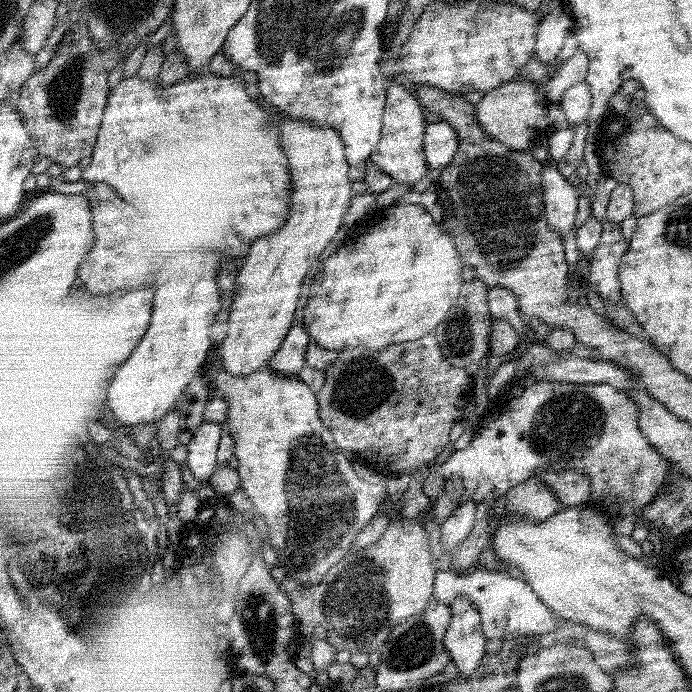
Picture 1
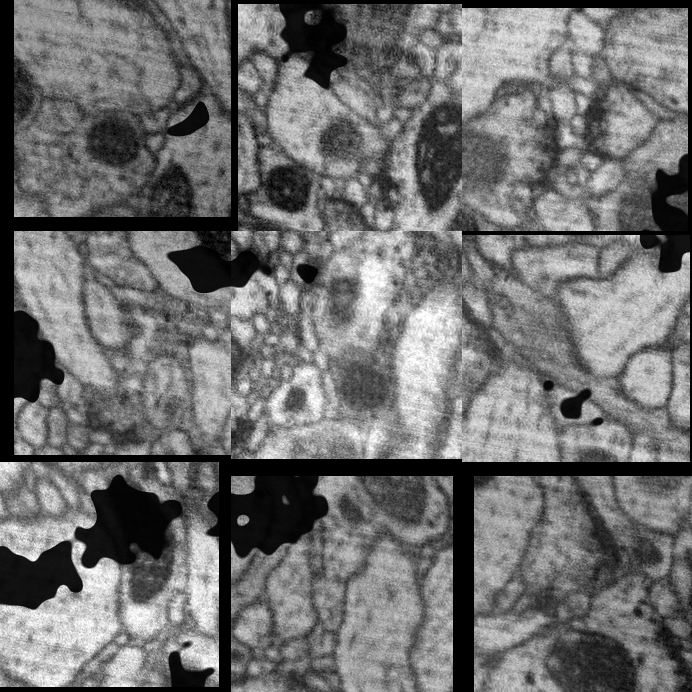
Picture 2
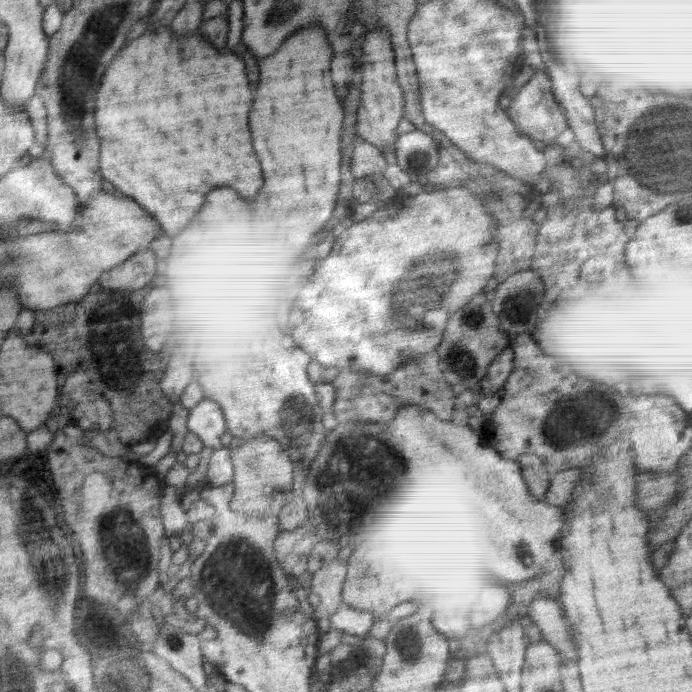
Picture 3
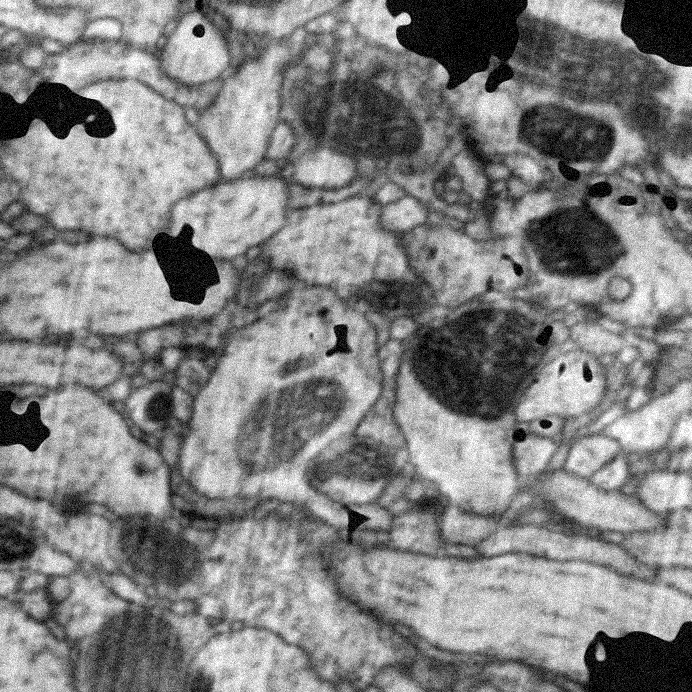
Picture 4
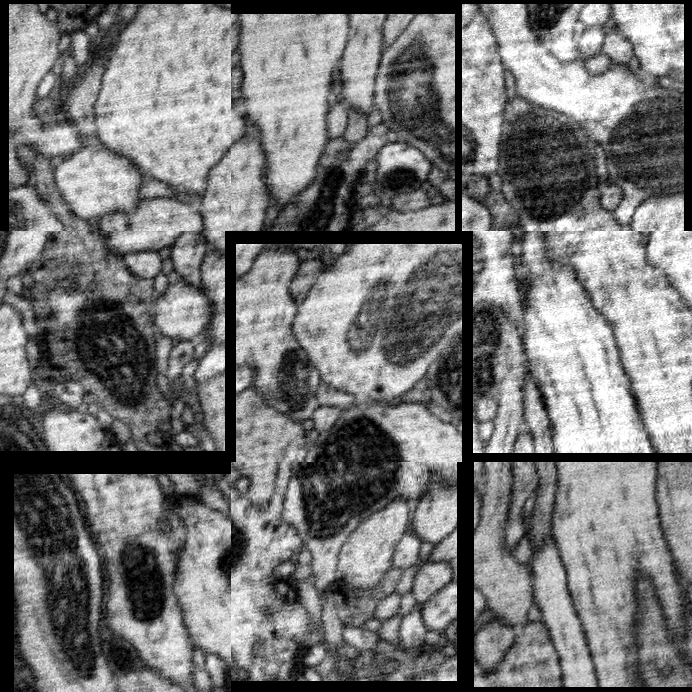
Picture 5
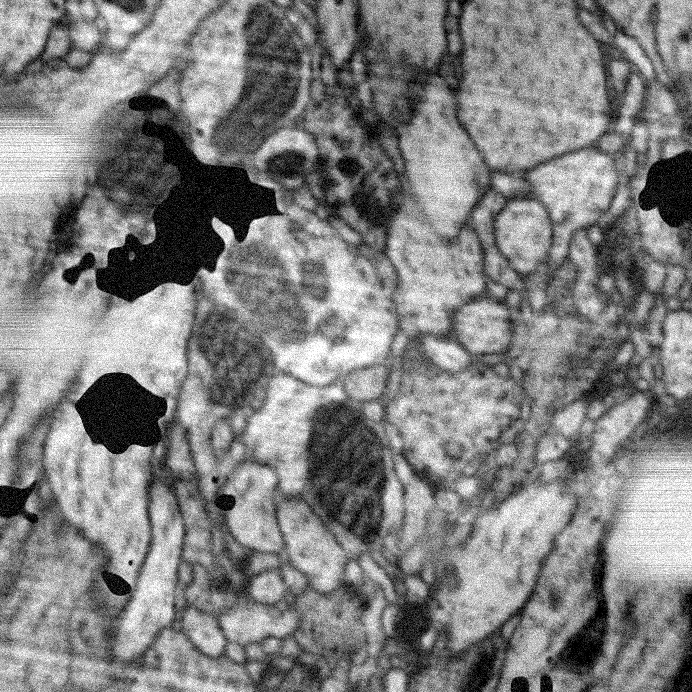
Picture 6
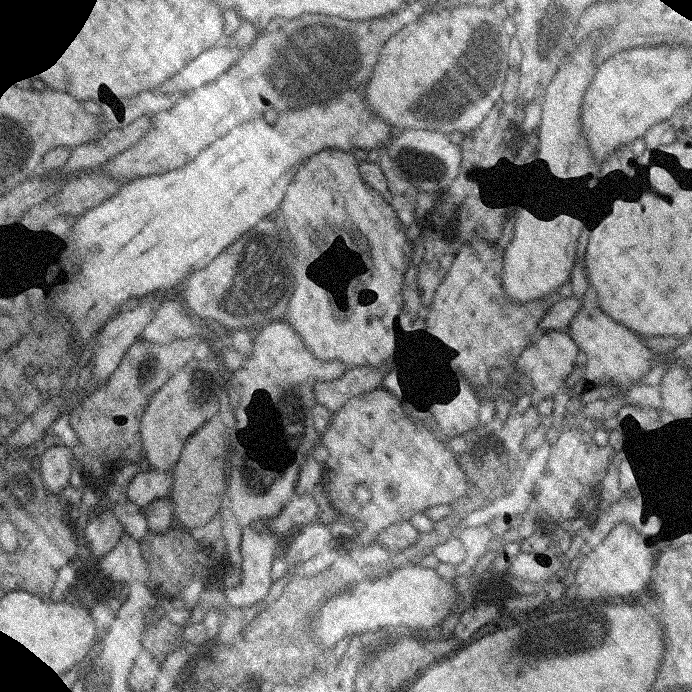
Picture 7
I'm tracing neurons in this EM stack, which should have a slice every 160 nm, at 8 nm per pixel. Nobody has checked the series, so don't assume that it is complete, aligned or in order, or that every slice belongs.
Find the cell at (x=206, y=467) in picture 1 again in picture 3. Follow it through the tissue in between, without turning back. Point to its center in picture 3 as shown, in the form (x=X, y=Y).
(x=206, y=421)

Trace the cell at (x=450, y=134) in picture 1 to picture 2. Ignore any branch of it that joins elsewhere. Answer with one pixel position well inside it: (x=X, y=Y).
(x=254, y=626)

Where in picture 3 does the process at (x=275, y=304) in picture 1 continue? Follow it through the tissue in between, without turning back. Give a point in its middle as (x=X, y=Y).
(x=295, y=122)

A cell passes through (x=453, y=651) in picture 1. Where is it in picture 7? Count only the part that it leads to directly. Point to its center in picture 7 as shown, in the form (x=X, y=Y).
(x=151, y=485)

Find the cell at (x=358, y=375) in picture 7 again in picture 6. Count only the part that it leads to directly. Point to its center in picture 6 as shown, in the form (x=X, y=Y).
(x=371, y=383)

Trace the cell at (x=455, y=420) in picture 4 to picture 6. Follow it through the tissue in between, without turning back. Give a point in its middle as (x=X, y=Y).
(x=316, y=438)

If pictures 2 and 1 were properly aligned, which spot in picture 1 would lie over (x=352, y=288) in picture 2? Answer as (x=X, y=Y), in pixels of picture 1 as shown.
(x=109, y=521)

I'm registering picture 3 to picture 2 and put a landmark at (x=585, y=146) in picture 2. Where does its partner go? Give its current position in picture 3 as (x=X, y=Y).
(x=563, y=138)

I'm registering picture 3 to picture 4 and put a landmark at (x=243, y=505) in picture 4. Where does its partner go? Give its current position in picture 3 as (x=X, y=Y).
(x=507, y=248)

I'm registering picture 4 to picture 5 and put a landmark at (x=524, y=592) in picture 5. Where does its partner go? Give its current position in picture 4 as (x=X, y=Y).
(x=592, y=521)

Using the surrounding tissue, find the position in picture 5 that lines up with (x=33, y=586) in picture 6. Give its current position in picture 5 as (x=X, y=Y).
(x=670, y=580)

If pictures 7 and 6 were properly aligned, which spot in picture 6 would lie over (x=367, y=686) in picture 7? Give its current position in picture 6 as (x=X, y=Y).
(x=577, y=597)

